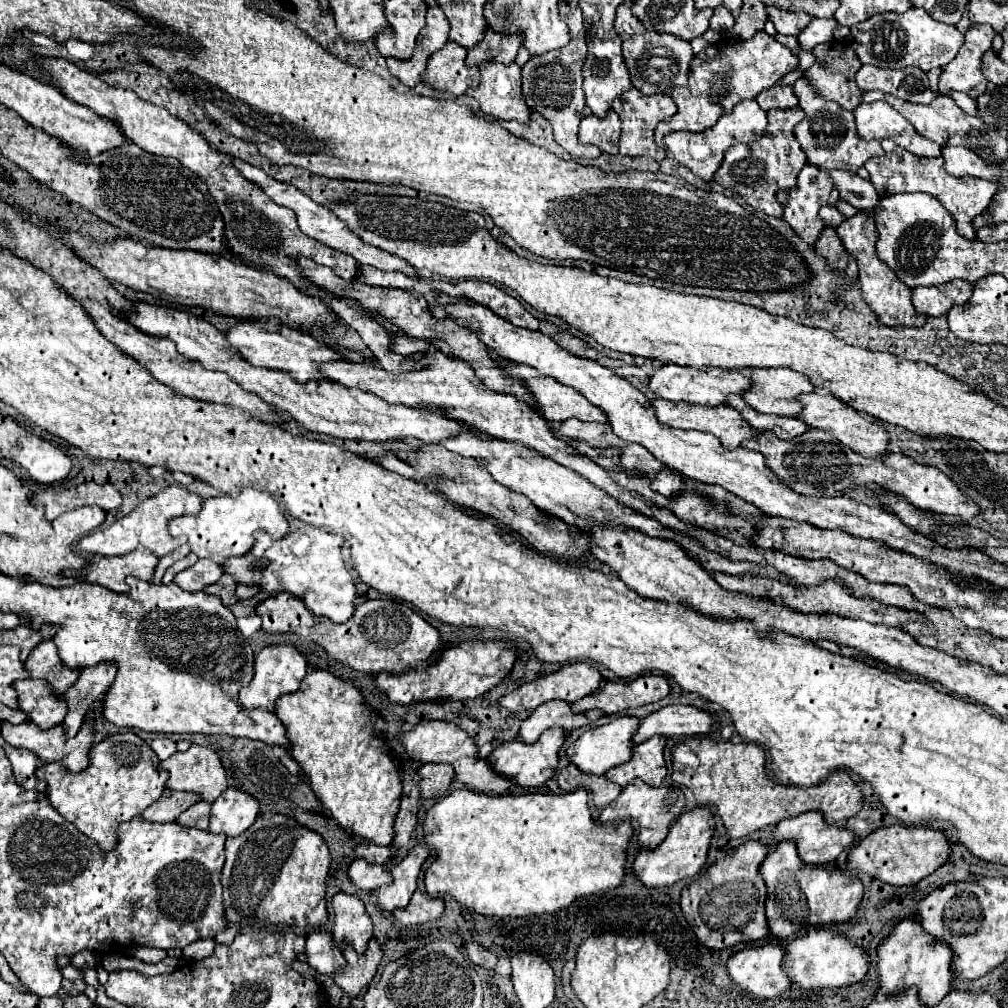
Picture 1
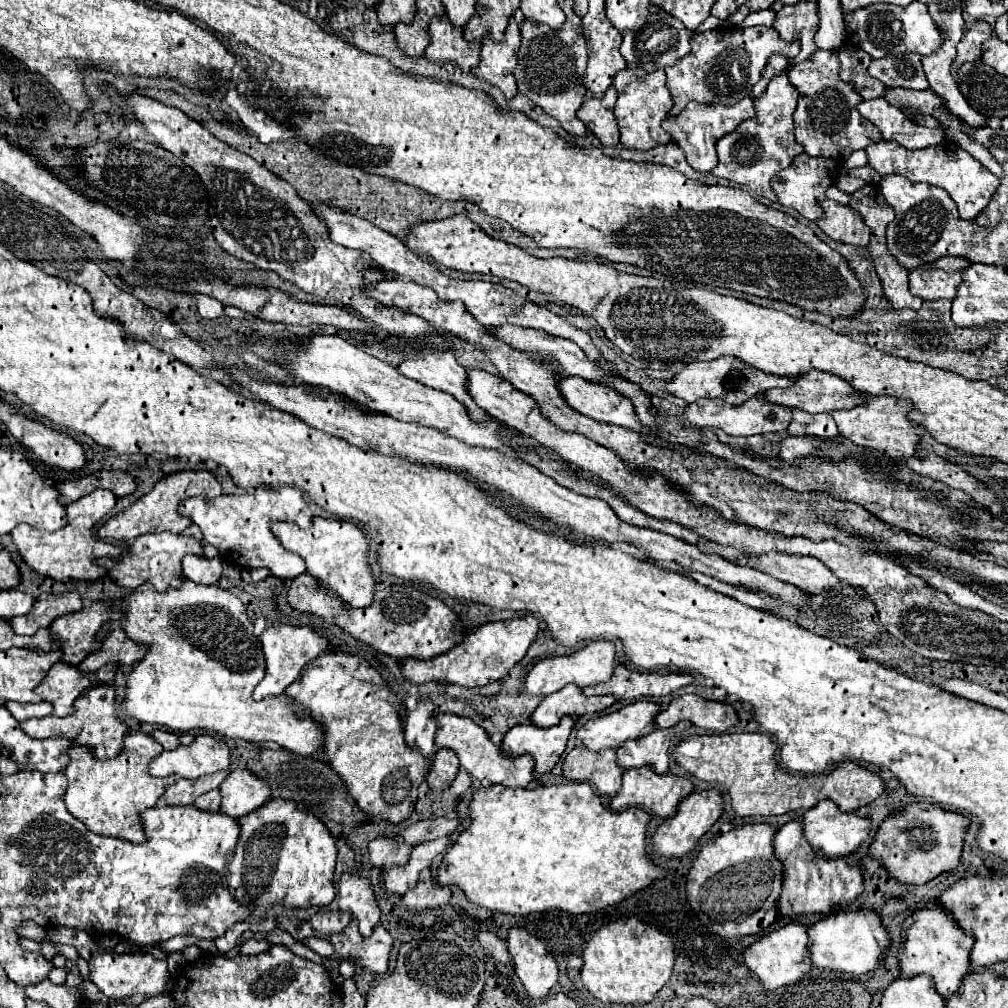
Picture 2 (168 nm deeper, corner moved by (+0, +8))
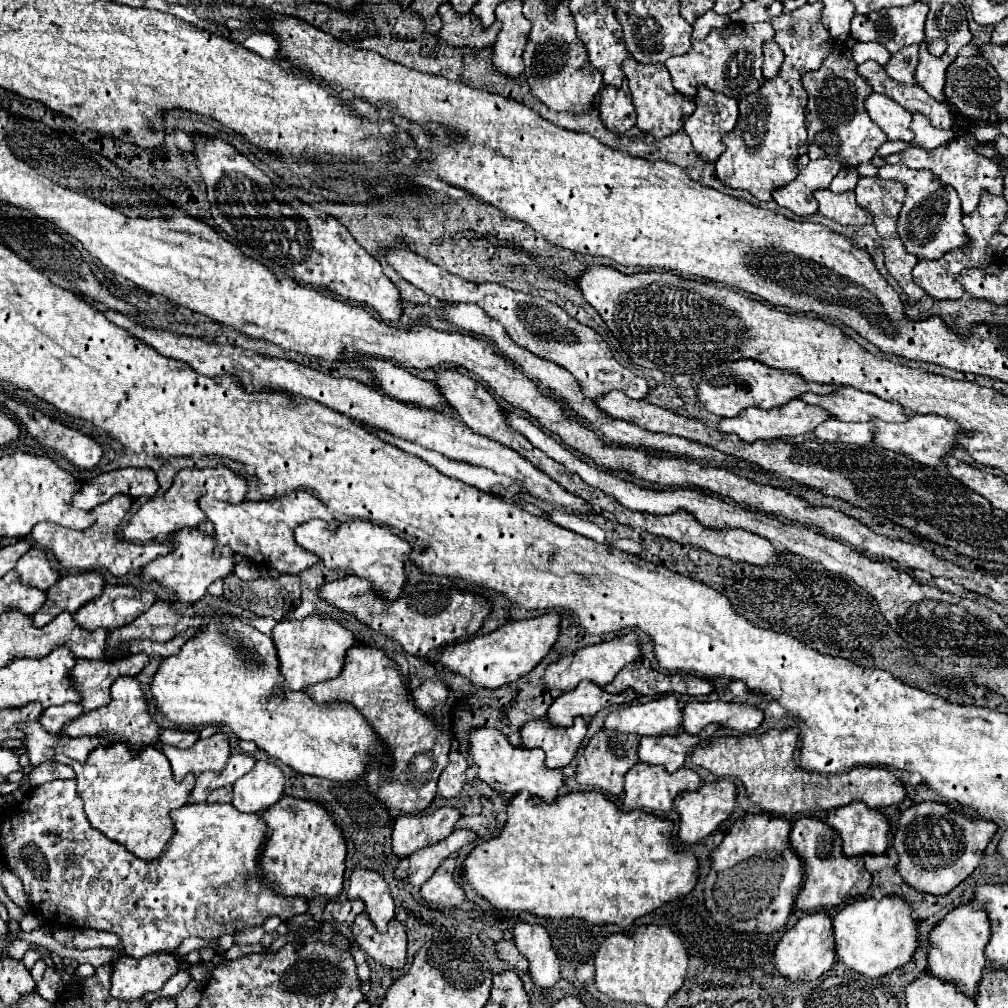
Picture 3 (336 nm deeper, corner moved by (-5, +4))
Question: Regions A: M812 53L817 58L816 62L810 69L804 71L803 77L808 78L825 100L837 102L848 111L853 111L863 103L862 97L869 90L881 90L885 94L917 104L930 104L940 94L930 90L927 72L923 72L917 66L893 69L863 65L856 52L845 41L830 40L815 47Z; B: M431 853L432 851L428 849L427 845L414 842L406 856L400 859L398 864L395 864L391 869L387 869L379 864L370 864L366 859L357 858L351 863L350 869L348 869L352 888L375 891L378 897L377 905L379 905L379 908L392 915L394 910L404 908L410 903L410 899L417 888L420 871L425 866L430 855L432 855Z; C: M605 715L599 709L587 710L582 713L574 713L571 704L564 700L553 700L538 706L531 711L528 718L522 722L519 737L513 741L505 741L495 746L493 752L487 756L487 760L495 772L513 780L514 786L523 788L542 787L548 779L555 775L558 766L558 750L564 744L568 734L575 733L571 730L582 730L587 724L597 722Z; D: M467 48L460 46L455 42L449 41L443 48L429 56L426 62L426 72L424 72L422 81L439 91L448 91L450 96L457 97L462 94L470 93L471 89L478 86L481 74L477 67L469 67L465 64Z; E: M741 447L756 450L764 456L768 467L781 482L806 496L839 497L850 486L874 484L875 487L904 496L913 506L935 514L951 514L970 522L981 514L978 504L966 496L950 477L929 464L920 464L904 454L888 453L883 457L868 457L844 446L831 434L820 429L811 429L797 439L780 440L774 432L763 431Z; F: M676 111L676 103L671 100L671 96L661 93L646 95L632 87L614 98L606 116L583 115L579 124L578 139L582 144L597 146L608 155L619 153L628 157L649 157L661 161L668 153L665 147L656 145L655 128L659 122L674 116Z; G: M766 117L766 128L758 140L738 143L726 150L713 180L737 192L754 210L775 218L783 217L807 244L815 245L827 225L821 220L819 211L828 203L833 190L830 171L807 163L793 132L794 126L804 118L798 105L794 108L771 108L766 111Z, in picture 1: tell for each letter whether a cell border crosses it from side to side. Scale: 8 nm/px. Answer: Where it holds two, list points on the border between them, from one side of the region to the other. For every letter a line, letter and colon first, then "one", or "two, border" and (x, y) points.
A: two, border (862, 64), (855, 74), (854, 81), (864, 92)
B: two, border (391, 869), (392, 881), (389, 884), (380, 886), (375, 891)
C: two, border (567, 734), (560, 727), (552, 726), (533, 742), (527, 743), (518, 738)
D: one
E: one
F: two, border (610, 109), (618, 116), (620, 121), (619, 152)
G: two, border (807, 163), (797, 174), (792, 187), (782, 188), (775, 194), (783, 216)

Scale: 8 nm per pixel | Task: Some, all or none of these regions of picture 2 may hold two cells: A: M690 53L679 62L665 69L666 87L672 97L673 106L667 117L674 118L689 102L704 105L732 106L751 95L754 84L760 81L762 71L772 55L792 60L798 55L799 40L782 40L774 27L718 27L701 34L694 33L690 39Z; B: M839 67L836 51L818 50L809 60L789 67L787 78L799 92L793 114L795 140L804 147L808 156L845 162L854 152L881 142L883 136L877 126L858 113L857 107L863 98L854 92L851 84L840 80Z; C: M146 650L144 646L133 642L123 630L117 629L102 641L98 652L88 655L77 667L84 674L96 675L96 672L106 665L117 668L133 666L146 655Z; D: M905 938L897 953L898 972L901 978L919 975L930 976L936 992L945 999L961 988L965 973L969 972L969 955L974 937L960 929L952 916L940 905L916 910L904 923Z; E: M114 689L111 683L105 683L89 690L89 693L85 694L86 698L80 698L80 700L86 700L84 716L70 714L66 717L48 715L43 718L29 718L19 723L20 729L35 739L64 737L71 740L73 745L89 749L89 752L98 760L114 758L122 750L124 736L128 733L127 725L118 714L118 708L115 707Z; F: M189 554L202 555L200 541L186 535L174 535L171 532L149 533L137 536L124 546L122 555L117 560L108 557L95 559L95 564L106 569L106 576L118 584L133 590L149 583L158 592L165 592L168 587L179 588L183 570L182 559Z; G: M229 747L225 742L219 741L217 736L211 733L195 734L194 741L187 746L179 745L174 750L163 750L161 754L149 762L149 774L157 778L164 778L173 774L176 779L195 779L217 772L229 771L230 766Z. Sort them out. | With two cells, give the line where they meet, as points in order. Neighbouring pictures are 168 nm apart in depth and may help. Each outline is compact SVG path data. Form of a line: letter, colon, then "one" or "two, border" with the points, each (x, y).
A: one
B: one
C: one
D: one
E: one
F: one
G: one

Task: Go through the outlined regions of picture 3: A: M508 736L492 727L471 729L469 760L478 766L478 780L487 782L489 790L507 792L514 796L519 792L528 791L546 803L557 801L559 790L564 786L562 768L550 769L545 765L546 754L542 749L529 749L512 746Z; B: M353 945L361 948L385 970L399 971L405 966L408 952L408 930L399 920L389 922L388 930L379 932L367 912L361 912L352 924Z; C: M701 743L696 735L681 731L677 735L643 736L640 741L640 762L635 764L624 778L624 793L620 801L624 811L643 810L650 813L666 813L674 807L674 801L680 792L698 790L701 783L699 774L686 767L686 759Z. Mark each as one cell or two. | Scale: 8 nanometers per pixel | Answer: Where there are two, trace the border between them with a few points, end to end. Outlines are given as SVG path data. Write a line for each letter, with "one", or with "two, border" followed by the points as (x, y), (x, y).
A: one
B: one
C: two, border (640, 761), (660, 764), (670, 772), (684, 766)

